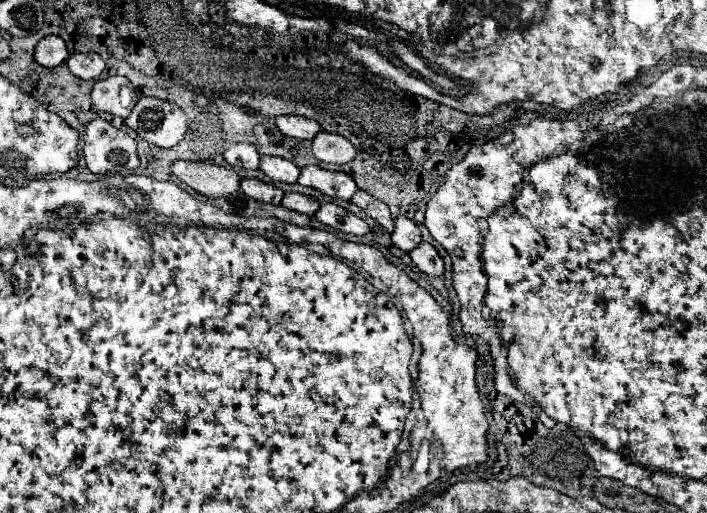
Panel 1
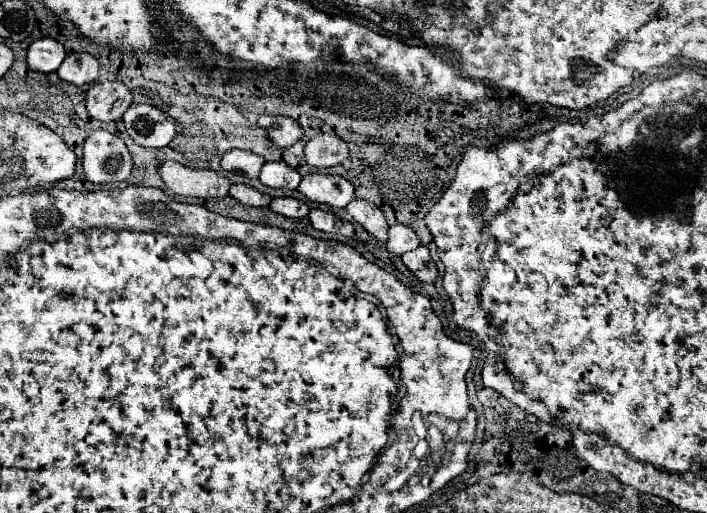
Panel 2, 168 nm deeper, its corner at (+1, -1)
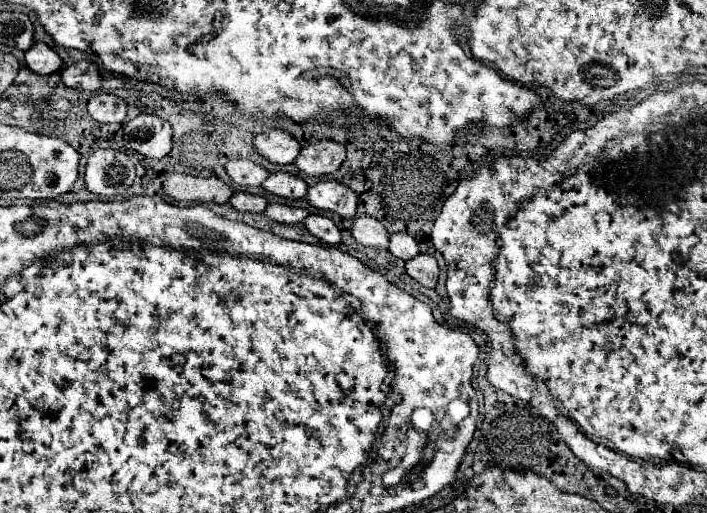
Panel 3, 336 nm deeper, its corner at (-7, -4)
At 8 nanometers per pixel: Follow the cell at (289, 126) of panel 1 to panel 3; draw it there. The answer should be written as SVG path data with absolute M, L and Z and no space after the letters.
M271 128L255 136L253 148L257 154L261 154L273 164L291 164L301 152L299 142L281 128Z

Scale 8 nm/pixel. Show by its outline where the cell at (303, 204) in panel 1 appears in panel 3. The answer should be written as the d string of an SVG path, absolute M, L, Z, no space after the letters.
M269 204L263 214L267 218L279 222L279 224L299 224L299 222L303 222L309 216L307 210L285 206L285 204Z

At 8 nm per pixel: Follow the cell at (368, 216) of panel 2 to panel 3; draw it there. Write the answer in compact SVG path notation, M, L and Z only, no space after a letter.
M361 216L355 220L353 230L351 230L355 242L363 244L363 246L371 246L371 248L387 248L389 246L389 234L385 230L385 226L371 218L371 216Z

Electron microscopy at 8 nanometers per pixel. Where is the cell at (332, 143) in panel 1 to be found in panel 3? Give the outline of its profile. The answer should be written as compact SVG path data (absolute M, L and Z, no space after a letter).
M319 140L305 146L295 158L295 166L299 172L307 176L329 176L333 174L345 160L345 146L333 140Z

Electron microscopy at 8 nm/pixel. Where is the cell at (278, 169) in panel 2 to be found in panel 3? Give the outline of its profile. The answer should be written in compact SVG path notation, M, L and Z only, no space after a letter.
M287 172L271 174L261 186L267 192L275 196L283 196L283 198L305 198L307 194L307 184L299 176L293 176Z

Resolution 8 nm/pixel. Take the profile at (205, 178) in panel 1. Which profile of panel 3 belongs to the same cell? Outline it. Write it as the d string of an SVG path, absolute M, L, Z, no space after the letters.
M173 172L163 182L163 192L177 202L229 202L233 190L219 178L195 178Z

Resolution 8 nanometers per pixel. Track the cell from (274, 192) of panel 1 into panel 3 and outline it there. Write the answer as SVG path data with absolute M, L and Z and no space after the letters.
M235 192L229 198L229 204L239 212L263 212L267 206L267 200L263 196L253 196L247 192Z

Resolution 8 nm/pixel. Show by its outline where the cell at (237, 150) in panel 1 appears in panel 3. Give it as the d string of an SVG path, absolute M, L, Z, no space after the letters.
M231 160L225 164L225 170L233 182L239 186L261 186L261 182L269 176L269 172L251 162L251 160Z

